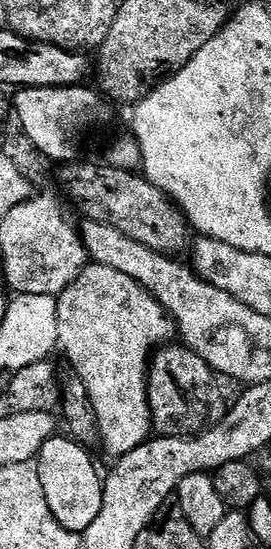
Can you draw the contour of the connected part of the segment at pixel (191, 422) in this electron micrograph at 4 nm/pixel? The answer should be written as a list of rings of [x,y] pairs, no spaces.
[[[171,343],[155,352],[150,371],[146,378],[146,394],[150,404],[150,424],[153,432],[159,437],[192,437],[210,428],[215,421],[222,420],[224,404],[222,405],[222,389],[218,386],[219,374],[200,355],[187,349],[185,344]]]

